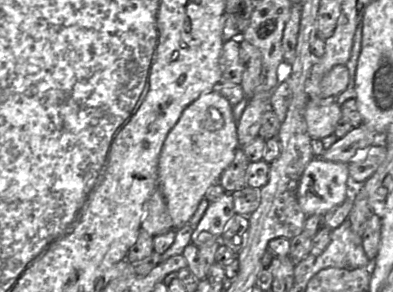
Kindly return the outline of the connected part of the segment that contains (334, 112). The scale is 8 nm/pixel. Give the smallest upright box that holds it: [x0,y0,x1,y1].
[304,99,343,139]

